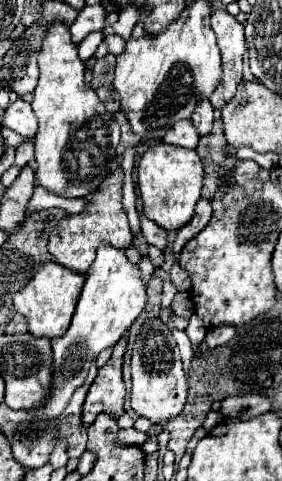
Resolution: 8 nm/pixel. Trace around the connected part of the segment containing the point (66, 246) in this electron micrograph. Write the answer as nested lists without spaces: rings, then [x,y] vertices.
[[[117,169],[115,173],[107,175],[107,179],[101,183],[101,187],[93,195],[87,197],[89,201],[93,201],[91,207],[79,213],[77,219],[71,219],[71,217],[63,219],[59,227],[53,229],[51,239],[49,239],[49,251],[55,263],[77,273],[87,273],[91,263],[95,261],[95,251],[99,243],[111,243],[113,247],[119,247],[119,249],[131,247],[133,235],[131,235],[127,215],[121,205],[121,185],[123,185],[123,171]]]

